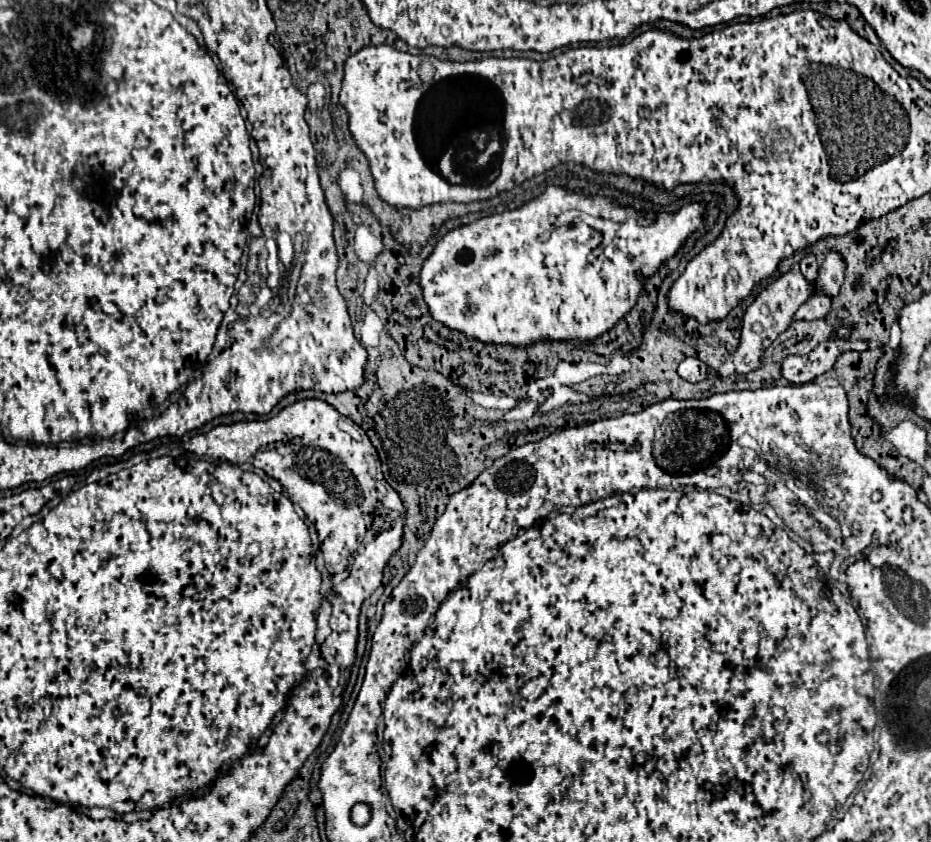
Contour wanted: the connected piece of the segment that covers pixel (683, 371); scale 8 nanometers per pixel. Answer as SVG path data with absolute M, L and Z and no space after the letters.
M686 358L678 366L678 374L686 382L702 382L702 380L706 380L710 376L710 368L704 362L700 362L698 358Z

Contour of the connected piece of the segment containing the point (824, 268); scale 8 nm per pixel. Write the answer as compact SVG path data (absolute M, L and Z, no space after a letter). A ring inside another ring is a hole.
M830 252L830 254L824 258L824 262L820 264L820 268L818 268L816 288L818 288L822 294L834 298L834 296L838 294L842 282L844 282L844 268L846 268L846 264L844 264L842 256L836 254L836 252Z

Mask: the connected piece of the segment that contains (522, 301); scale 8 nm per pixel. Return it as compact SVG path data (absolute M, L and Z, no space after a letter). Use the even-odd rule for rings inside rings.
M592 196L592 200L584 200L584 208L580 208L580 212L598 216L602 220L612 220L620 226L610 246L606 246L604 252L592 262L586 258L601 244L602 233L597 230L592 232L592 228L582 224L578 218L566 226L556 228L546 242L540 242L538 236L553 226L542 226L542 232L538 234L532 232L532 226L510 220L510 212L480 218L472 224L448 232L436 244L420 274L424 300L432 318L448 328L460 330L466 336L490 344L528 346L536 340L594 340L612 328L612 304L624 304L624 316L636 304L636 298L642 290L642 280L636 278L634 272L652 276L658 266L672 258L686 242L686 238L702 226L704 204L688 204L676 214L640 214L632 208L616 206L610 198Z

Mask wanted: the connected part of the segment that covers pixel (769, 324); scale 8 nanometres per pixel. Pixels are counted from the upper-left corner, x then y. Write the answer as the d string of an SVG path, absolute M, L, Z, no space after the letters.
M789 271L783 276L780 276L776 282L772 282L766 290L762 290L758 294L758 298L748 306L746 310L746 316L744 316L744 324L742 324L742 342L734 354L734 366L736 366L736 374L748 374L752 370L756 370L760 366L760 356L762 356L762 350L764 350L764 344L768 342L762 342L762 340L776 340L778 334L782 334L784 330L790 328L792 324L792 318L794 318L794 312L800 308L800 304L804 304L808 298L812 296L812 290L808 285L807 280L800 272Z

